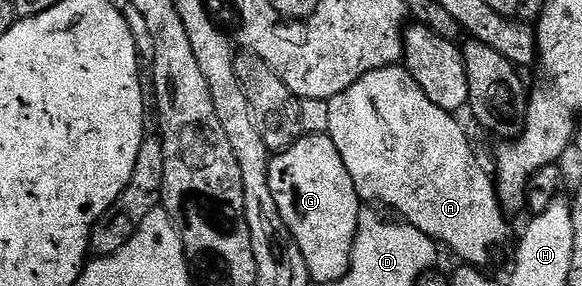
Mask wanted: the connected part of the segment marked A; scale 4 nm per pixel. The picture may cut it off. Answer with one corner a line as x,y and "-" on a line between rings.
393,65
366,73
350,89
328,100
328,136
334,141
361,200
389,207
403,222
429,235
441,248
449,247
465,264
487,268
492,254
508,239
506,212
496,195
493,176
476,160
468,135
451,111
438,109
403,66

